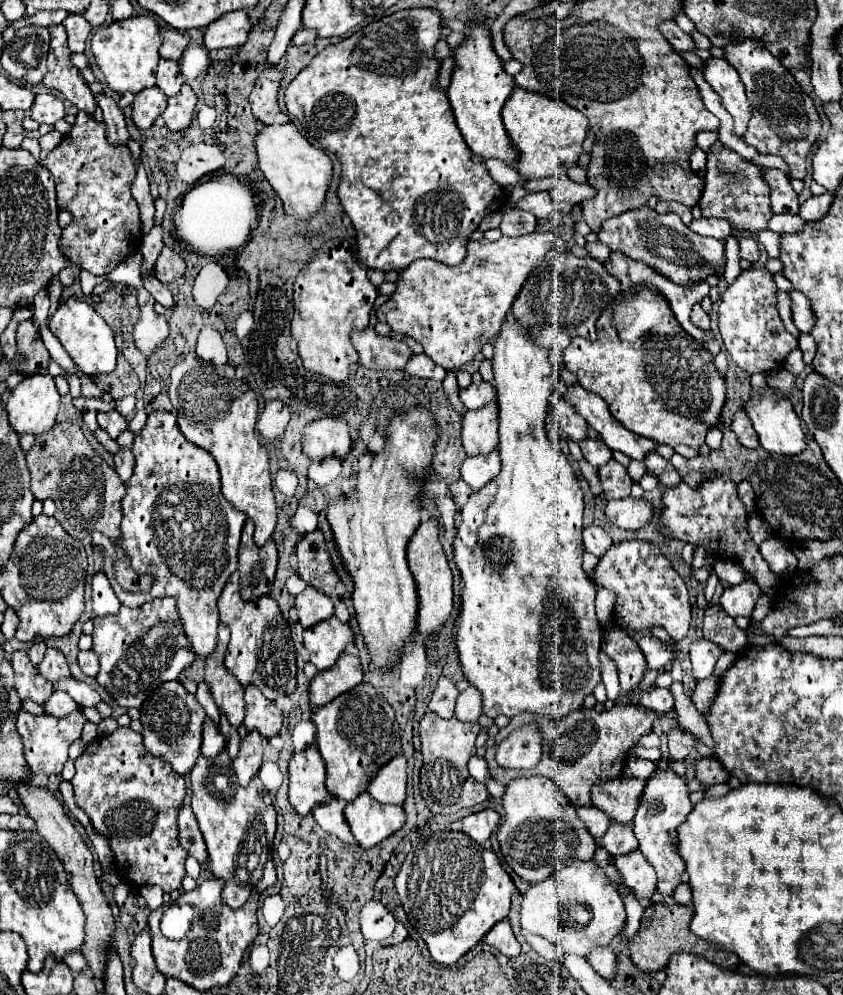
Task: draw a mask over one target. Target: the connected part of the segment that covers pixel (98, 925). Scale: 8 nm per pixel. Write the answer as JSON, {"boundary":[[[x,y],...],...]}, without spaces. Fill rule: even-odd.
{"boundary":[[[28,783],[28,785],[20,785],[18,793],[22,797],[22,805],[24,805],[26,813],[34,819],[40,837],[44,837],[48,841],[48,845],[56,851],[56,855],[60,857],[64,869],[70,875],[72,891],[76,893],[76,897],[78,897],[82,909],[86,913],[86,939],[84,939],[84,947],[80,951],[86,957],[88,969],[94,975],[94,979],[100,979],[100,969],[104,969],[104,945],[114,945],[116,925],[114,925],[110,905],[106,903],[106,897],[104,897],[104,893],[100,889],[100,883],[96,881],[94,867],[92,867],[92,853],[86,847],[86,843],[82,841],[80,833],[72,825],[72,821],[66,817],[60,801],[48,789]]]}

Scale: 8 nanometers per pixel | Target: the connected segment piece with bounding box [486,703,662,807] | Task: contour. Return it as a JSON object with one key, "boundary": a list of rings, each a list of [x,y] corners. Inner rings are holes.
{"boundary":[[[632,703],[628,705],[614,705],[610,711],[594,711],[594,709],[580,709],[570,713],[566,719],[552,723],[544,717],[532,715],[532,713],[524,713],[524,715],[516,715],[510,719],[510,723],[498,731],[496,739],[494,739],[494,747],[490,747],[486,751],[486,763],[488,769],[492,773],[492,777],[502,783],[508,785],[508,781],[514,781],[516,777],[530,777],[530,775],[544,775],[550,777],[562,791],[564,795],[570,799],[570,803],[574,807],[578,805],[590,805],[592,799],[592,785],[600,783],[600,781],[610,781],[622,775],[622,767],[626,761],[626,755],[632,747],[636,747],[638,739],[646,733],[650,733],[652,723],[660,717],[662,713],[652,713],[646,711],[642,707],[634,707]],[[526,723],[538,723],[538,729],[542,733],[542,759],[536,767],[532,769],[502,769],[496,759],[496,745],[500,745],[500,741],[504,741],[504,737],[508,737],[514,729],[526,725]]]}

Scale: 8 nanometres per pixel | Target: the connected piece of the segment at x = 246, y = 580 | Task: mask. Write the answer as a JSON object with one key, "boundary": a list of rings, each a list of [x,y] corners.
{"boundary":[[[252,521],[244,523],[242,541],[238,551],[238,571],[240,571],[240,593],[244,599],[256,599],[270,593],[274,583],[278,551],[276,543],[270,539],[266,545],[258,547],[252,539]]]}

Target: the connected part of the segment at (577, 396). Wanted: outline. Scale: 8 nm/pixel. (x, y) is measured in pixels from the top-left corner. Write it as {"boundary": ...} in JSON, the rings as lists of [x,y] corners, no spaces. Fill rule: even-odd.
{"boundary":[[[574,385],[574,387],[568,387],[566,399],[588,421],[588,425],[602,435],[604,443],[610,449],[622,451],[630,459],[636,459],[636,461],[644,461],[644,457],[648,457],[648,453],[656,451],[656,445],[658,445],[656,441],[652,441],[648,437],[640,437],[640,435],[624,429],[610,415],[608,405],[598,395],[584,391],[580,385]]]}

